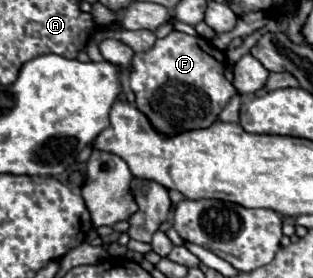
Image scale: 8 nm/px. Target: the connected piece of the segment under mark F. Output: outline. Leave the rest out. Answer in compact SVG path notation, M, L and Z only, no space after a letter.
M172 30L166 38L158 38L150 50L134 54L128 76L130 88L136 96L136 108L148 118L152 128L164 136L210 128L218 120L218 114L230 102L230 98L238 94L238 90L224 76L224 54L216 50L210 42L206 44L202 38L188 36L178 30Z

